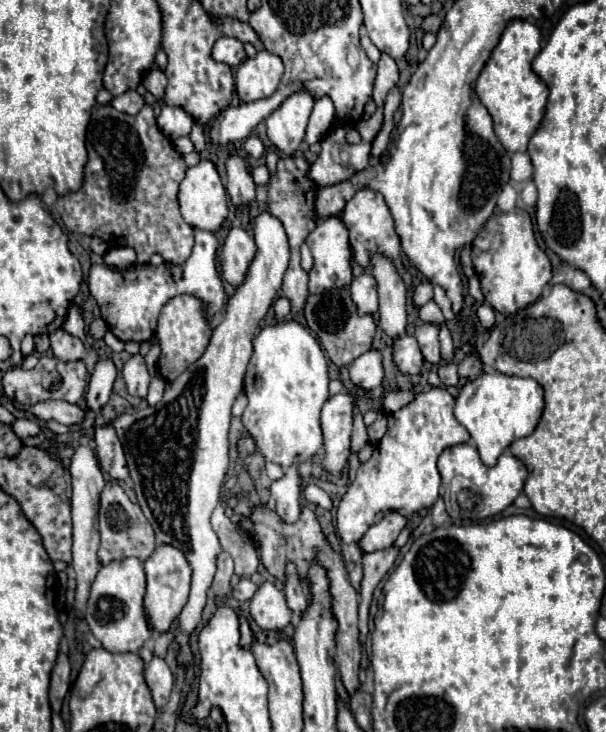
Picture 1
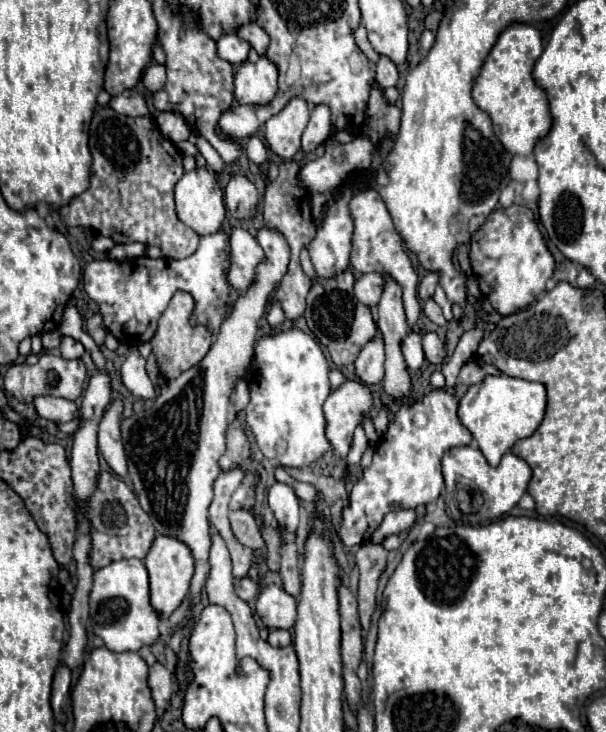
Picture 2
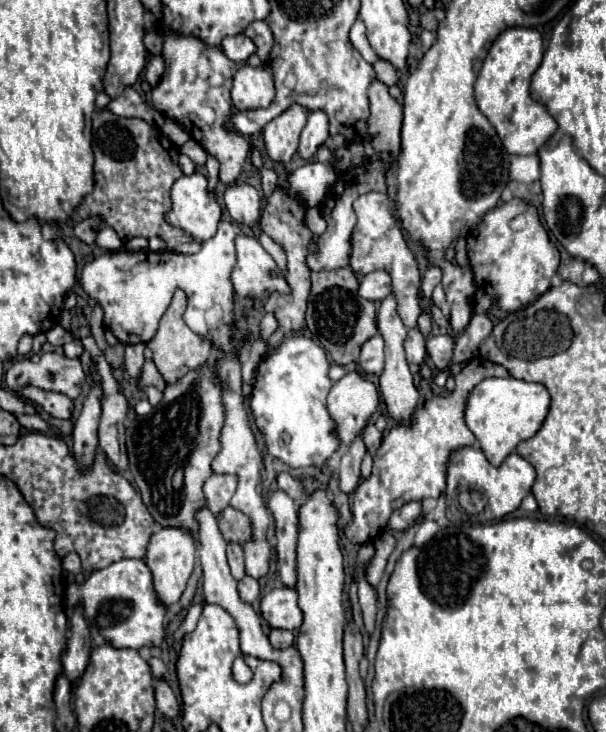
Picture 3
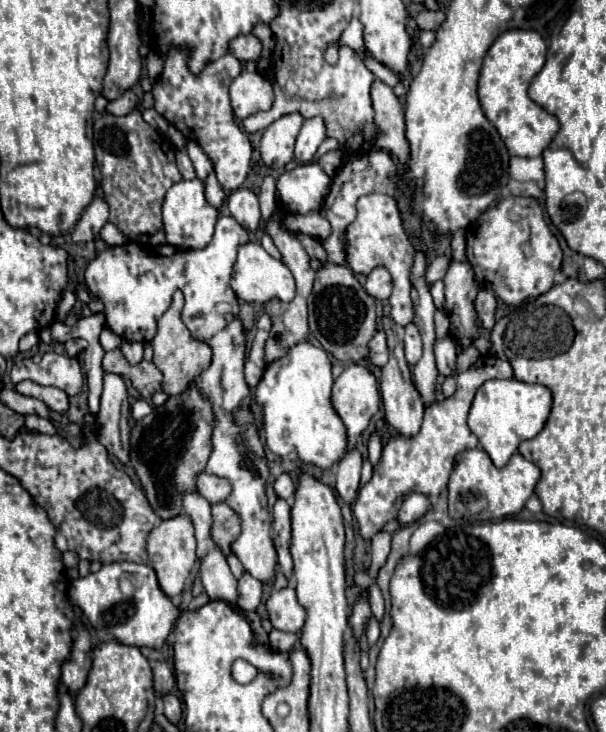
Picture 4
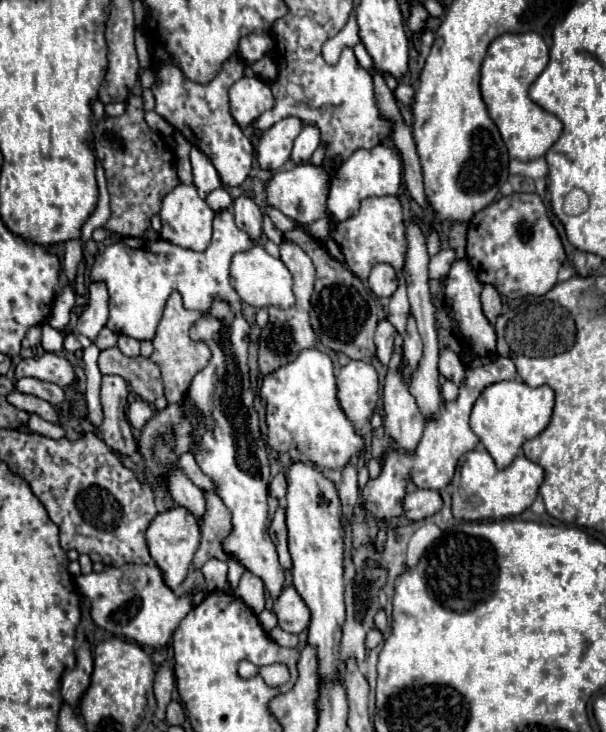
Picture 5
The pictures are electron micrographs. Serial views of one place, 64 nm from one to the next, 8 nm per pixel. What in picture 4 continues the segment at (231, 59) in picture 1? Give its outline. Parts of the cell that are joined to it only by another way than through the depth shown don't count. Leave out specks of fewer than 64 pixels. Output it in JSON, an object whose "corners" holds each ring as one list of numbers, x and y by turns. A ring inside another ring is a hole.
{"corners":[[246,34,246,36,236,36,234,40,230,40,230,54,236,56,240,62,248,62,248,60,258,60,260,58,260,50,262,44,256,36]]}

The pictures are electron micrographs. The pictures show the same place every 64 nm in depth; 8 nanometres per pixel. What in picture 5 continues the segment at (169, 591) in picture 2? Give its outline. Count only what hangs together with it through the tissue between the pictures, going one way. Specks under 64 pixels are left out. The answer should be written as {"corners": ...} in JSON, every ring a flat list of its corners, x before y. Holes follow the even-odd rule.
{"corners":[[174,508,174,510,162,512,154,518,150,528,146,530,146,544,148,544,152,560,156,562,156,566,160,568,160,572,164,576,164,584,168,584,168,588,176,590,182,584,182,580,186,578,192,558,200,546,198,522,186,508]]}

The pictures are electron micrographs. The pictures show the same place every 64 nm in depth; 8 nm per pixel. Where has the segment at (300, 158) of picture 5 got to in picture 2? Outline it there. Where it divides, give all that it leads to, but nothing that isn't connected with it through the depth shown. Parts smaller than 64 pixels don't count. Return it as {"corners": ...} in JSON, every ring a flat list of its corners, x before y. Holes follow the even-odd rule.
{"corners":[[316,104,310,114,310,122,302,136,302,150,312,152,318,144,322,144,332,132,330,126,330,108,326,104]]}

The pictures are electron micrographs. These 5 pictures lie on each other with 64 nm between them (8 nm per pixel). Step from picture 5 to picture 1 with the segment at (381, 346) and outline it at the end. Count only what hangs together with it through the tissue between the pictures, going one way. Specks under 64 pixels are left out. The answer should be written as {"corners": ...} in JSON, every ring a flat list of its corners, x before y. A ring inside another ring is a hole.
{"corners":[[368,350,356,358,350,366,350,380,358,390,372,390,380,386,384,380,382,354,378,350]]}

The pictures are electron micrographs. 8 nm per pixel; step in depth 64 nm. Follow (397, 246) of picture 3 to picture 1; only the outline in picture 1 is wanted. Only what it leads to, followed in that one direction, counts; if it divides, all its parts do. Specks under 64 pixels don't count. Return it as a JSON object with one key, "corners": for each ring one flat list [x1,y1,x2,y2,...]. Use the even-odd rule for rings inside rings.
{"corners":[[364,188,364,190,358,190,350,202,346,202,344,210,342,210,342,222,344,226,348,228,348,234,350,234,350,244,354,248,354,258,356,262,364,268,364,270,370,270,370,254,374,252,380,252,384,254,386,258,392,258,396,262,396,268,398,272,402,274,406,286,410,288,412,284,412,278,410,274,404,270,402,262,400,262,400,238,398,234,394,232,394,220,392,220,392,214,384,202,384,196,380,192,374,192,370,188]]}

